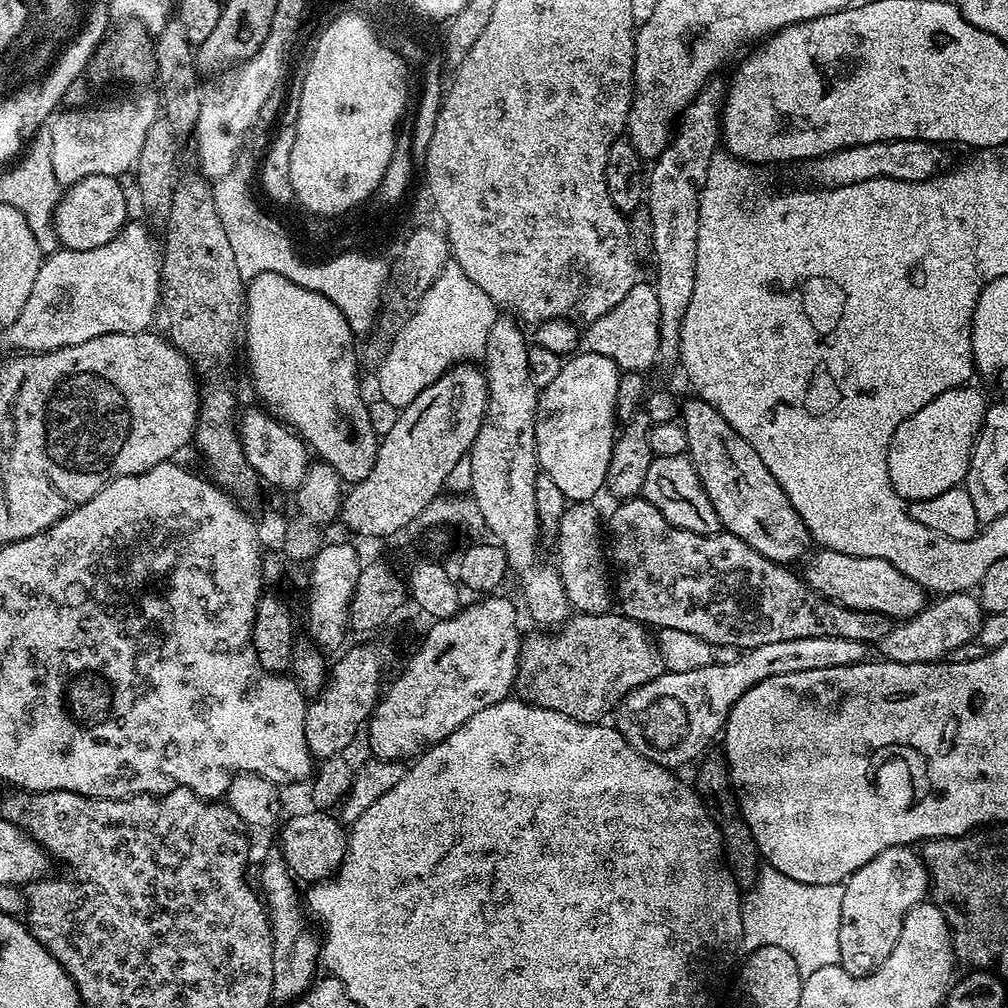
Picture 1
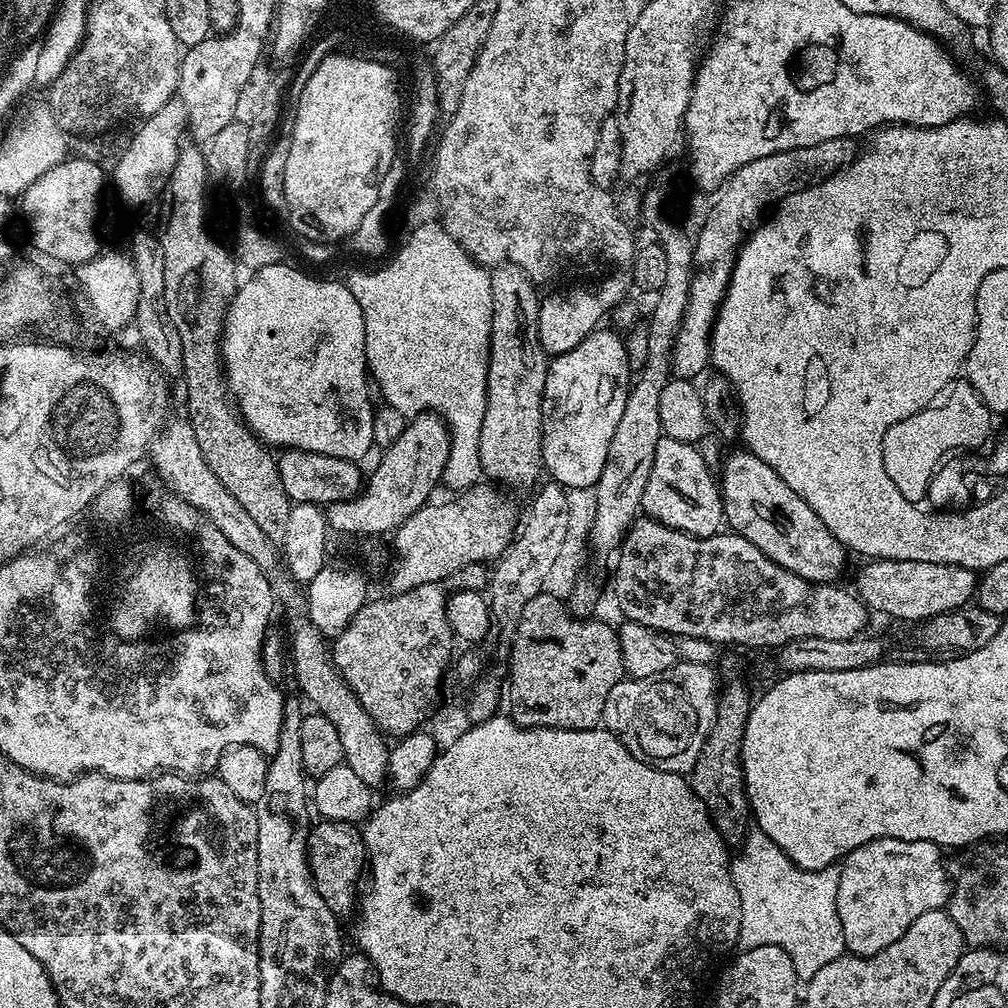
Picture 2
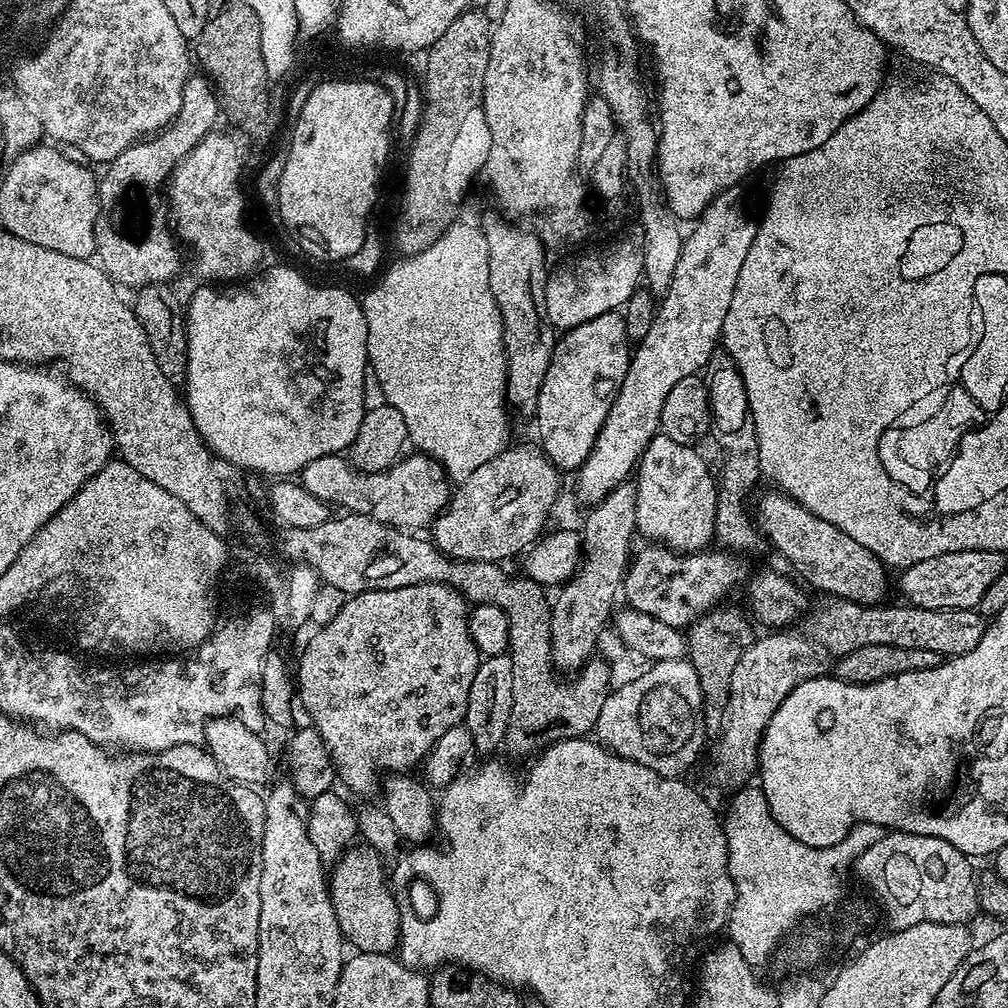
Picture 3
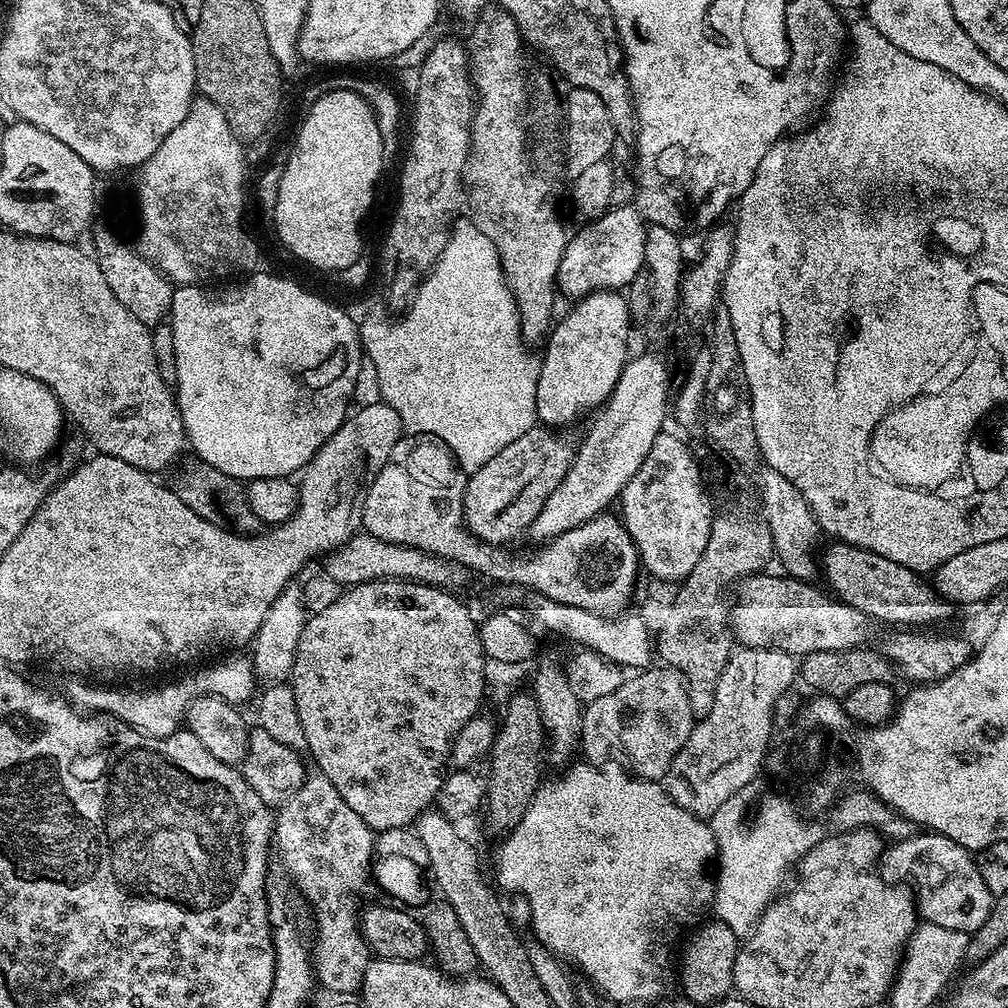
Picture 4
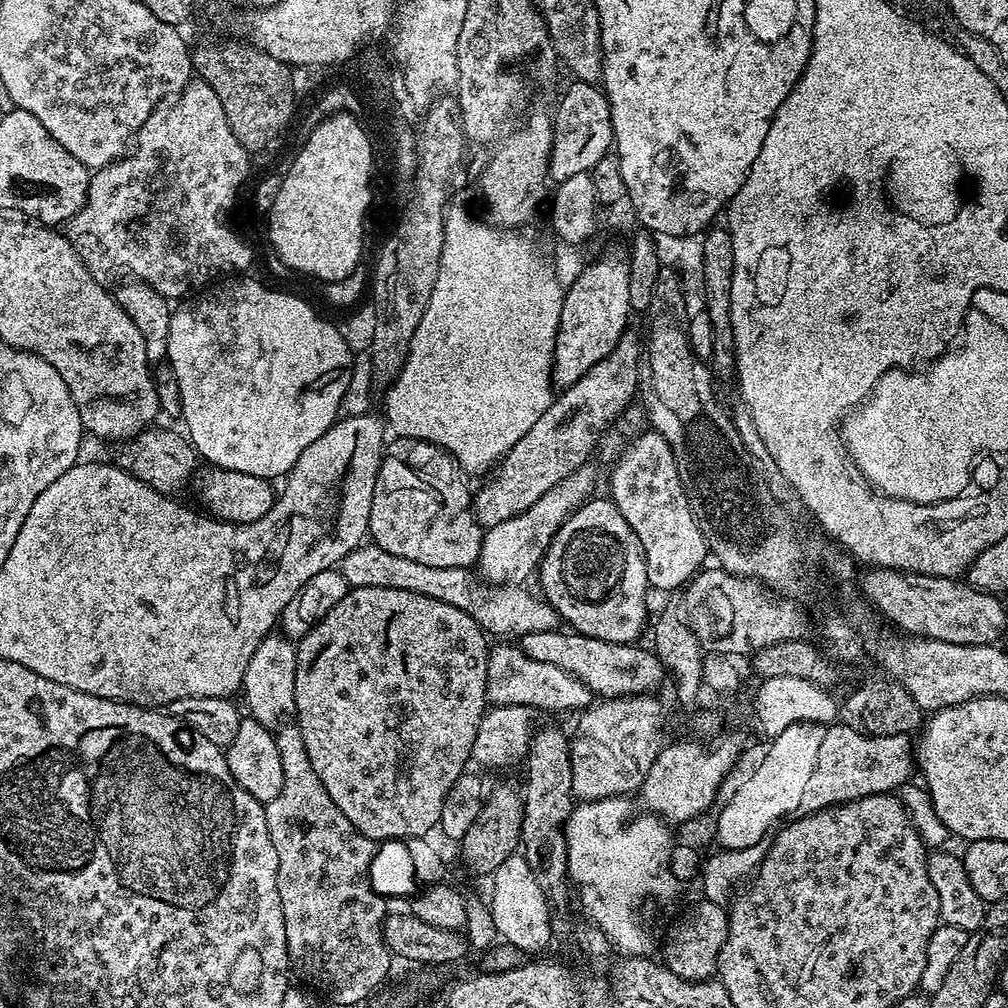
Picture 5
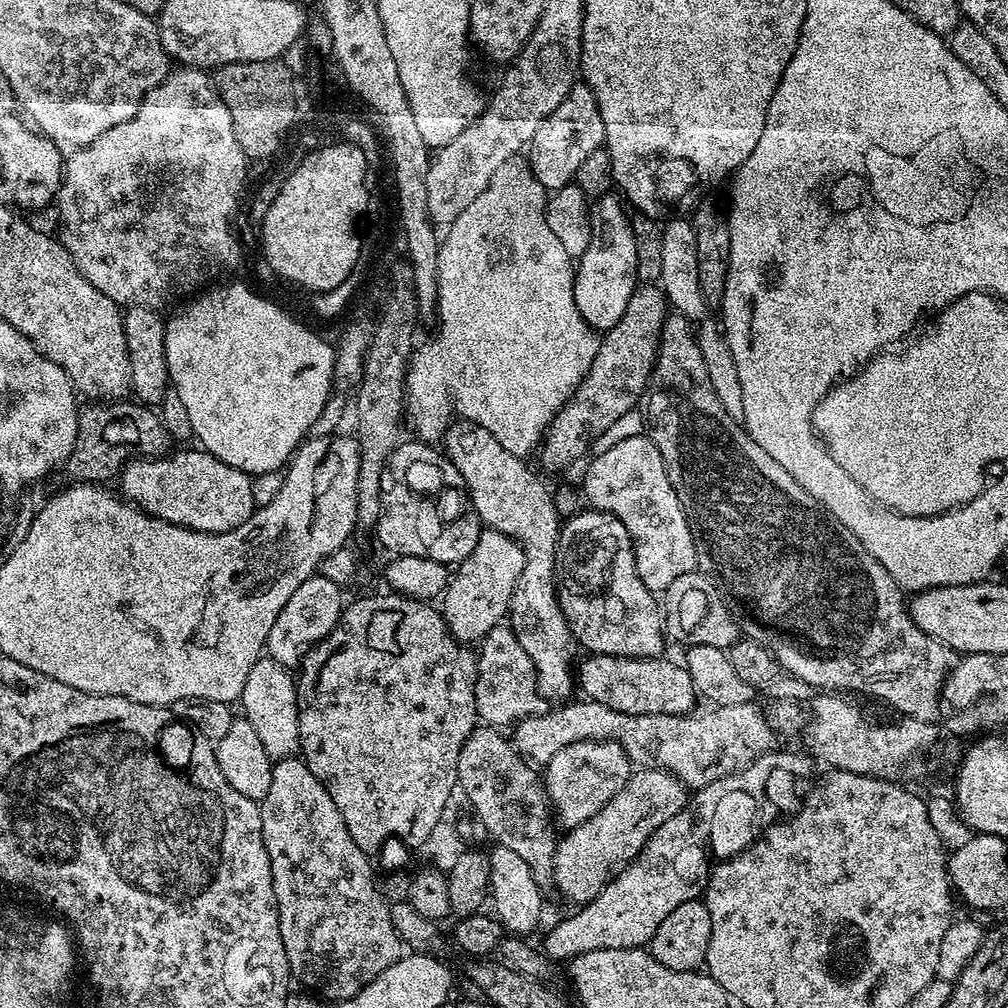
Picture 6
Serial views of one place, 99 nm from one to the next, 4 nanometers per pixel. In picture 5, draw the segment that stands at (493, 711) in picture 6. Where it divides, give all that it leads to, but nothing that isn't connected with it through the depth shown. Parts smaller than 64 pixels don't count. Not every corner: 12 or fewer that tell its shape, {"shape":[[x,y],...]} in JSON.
{"shape":[[515,643],[488,654],[488,698],[579,713],[594,693]]}

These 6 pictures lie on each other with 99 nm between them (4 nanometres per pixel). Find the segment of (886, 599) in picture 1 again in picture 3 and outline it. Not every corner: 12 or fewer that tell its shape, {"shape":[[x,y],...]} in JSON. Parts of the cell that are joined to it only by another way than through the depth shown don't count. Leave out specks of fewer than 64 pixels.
{"shape":[[954,550],[903,569],[913,608],[979,609],[1005,553]]}

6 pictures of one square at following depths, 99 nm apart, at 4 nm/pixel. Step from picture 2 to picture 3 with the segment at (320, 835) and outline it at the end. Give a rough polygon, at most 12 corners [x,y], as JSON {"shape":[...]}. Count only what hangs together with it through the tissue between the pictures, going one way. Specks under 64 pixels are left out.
{"shape":[[363,842],[331,867],[329,896],[355,951],[391,955],[402,908]]}

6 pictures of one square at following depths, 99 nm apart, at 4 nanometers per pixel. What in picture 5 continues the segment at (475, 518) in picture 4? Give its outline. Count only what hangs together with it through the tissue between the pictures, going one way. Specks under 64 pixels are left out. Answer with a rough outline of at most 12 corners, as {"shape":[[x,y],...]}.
{"shape":[[642,344],[563,389],[474,492],[487,530],[593,458],[642,384]]}

